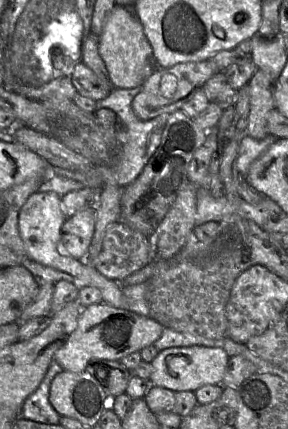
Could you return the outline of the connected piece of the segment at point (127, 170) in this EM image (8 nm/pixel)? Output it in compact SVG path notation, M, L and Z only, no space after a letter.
M142 86L133 88L116 88L104 100L97 101L97 108L111 108L125 131L125 142L122 151L119 150L118 160L113 163L118 183L121 187L135 181L142 173L145 165L159 147L163 130L170 114L162 114L150 120L140 120L133 112L132 103L142 90Z

